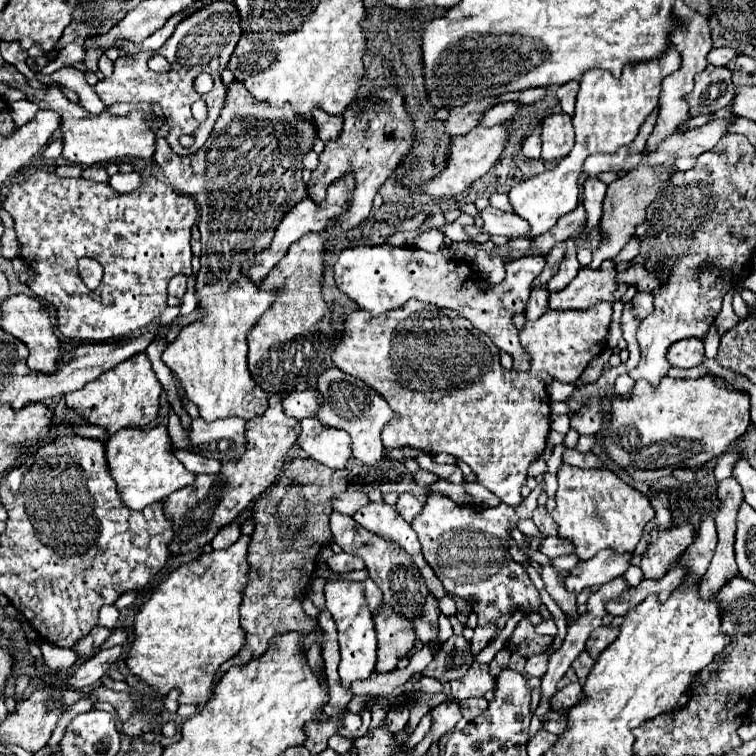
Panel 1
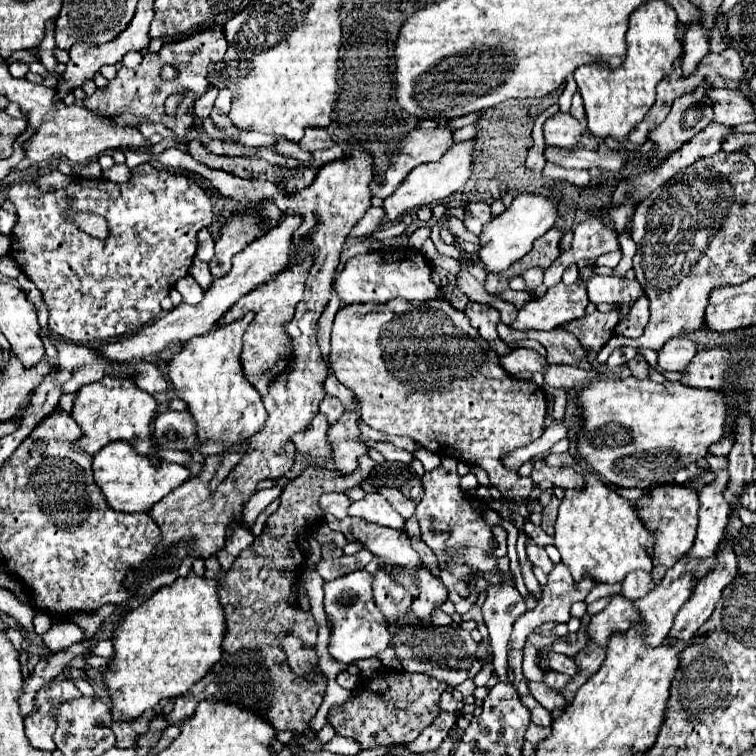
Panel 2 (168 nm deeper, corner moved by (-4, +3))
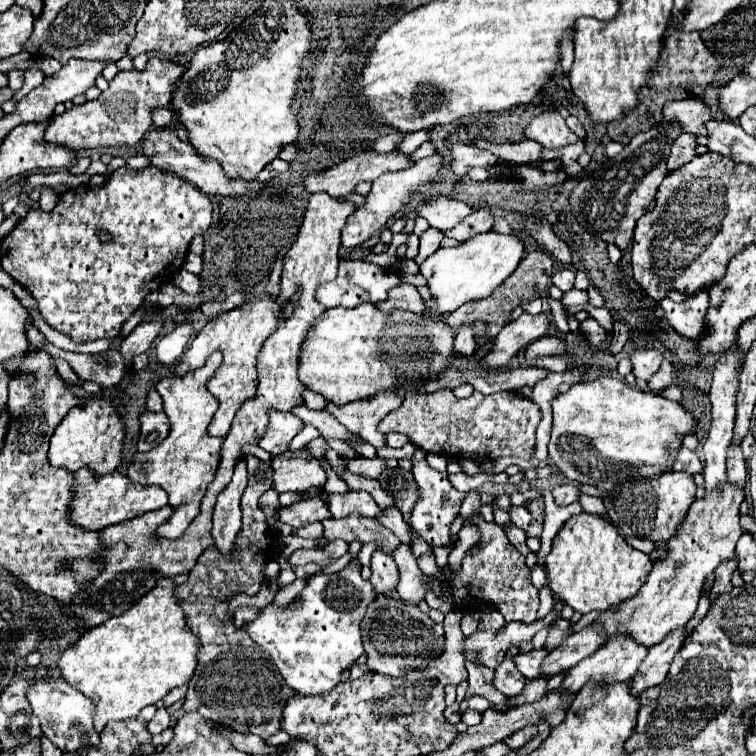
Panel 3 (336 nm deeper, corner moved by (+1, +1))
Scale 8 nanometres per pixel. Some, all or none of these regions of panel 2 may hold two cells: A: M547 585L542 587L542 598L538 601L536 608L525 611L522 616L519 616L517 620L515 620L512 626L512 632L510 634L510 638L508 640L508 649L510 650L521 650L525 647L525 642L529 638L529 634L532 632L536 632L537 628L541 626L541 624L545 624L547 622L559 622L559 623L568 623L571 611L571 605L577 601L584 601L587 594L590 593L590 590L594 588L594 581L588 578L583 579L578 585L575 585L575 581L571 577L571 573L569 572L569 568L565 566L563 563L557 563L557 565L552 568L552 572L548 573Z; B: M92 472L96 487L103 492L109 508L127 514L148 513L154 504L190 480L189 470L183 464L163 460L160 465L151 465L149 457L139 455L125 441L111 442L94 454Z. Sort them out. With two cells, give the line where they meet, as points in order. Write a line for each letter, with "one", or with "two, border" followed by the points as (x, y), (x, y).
A: one
B: one

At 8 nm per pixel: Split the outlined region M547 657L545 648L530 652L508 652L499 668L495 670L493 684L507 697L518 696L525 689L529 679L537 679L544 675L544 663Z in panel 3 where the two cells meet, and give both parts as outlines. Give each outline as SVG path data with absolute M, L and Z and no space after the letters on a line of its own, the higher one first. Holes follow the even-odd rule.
M545 648L540 650L530 650L530 652L514 653L515 663L518 667L518 671L522 673L525 678L537 679L544 675L544 663L547 657Z
M509 651L505 659L503 659L503 662L499 663L499 668L495 670L493 677L493 684L497 690L509 698L518 696L521 690L525 689L528 681L528 679L518 671L514 658L514 653Z

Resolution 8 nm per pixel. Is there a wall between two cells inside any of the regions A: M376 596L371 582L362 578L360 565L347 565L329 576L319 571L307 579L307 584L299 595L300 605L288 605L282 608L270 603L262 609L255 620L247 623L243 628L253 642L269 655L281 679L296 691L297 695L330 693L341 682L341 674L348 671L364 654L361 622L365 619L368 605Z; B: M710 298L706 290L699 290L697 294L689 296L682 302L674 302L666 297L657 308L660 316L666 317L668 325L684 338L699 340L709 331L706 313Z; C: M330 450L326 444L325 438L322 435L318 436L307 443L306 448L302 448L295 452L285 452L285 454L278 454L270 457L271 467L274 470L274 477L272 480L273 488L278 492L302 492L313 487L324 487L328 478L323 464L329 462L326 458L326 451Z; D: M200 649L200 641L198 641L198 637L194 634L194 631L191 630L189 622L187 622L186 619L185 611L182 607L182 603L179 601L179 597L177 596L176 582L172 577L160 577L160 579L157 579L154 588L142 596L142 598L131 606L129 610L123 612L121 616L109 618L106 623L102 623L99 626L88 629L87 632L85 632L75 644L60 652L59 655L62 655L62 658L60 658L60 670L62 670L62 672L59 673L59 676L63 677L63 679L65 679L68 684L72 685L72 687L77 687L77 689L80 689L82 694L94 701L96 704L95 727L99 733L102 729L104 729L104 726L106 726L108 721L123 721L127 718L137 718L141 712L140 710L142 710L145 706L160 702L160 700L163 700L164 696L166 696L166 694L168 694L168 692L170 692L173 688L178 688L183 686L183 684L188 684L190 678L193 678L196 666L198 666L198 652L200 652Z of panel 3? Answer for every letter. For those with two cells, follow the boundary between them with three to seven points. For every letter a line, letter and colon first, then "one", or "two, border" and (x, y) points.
A: one
B: one
C: one
D: one

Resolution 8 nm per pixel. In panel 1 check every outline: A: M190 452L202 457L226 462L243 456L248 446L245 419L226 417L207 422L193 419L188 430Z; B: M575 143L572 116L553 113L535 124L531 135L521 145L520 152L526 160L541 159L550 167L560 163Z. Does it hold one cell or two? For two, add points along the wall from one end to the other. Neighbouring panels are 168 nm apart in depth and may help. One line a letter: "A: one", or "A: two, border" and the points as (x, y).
A: one
B: two, border (542, 119), (539, 136), (541, 144), (540, 158)

